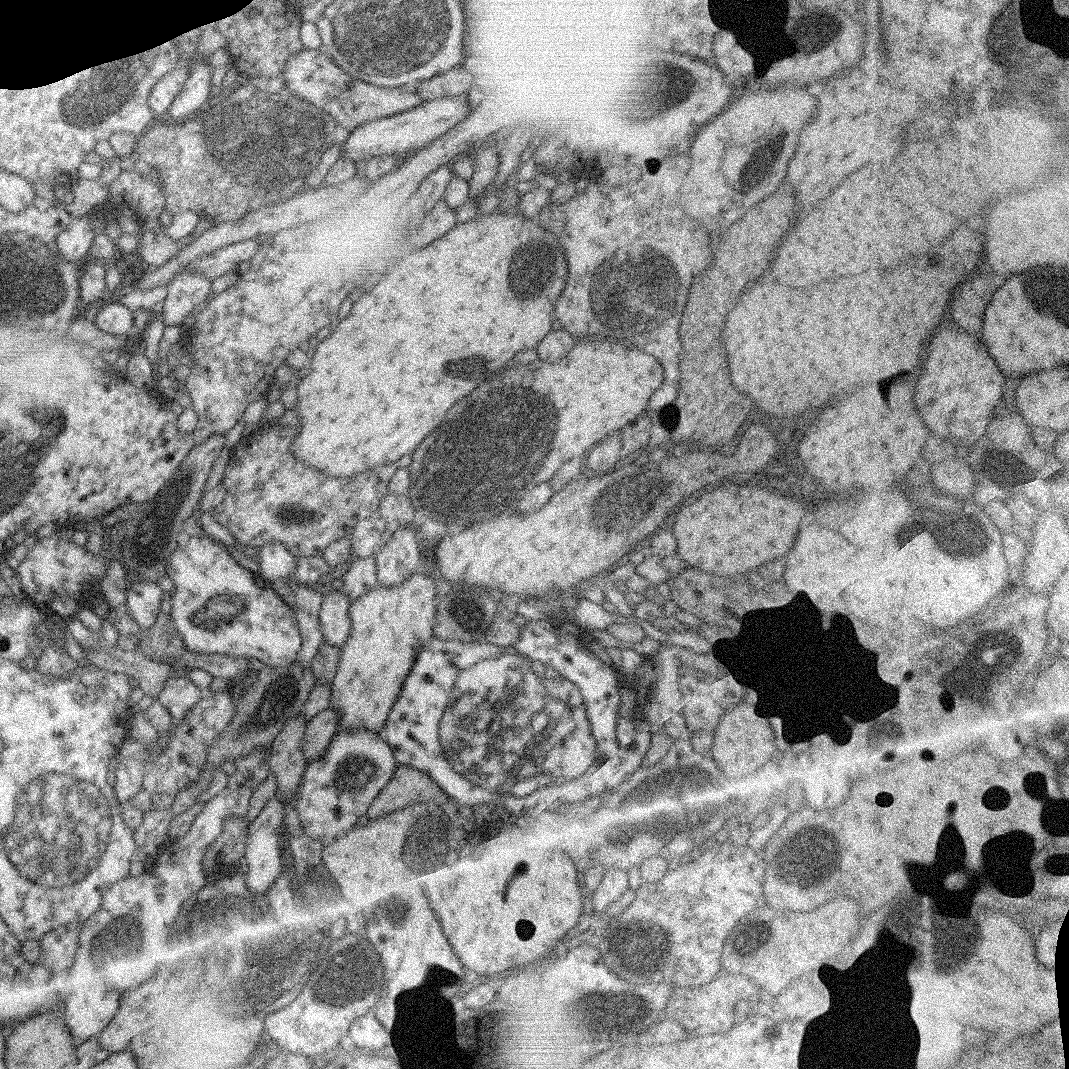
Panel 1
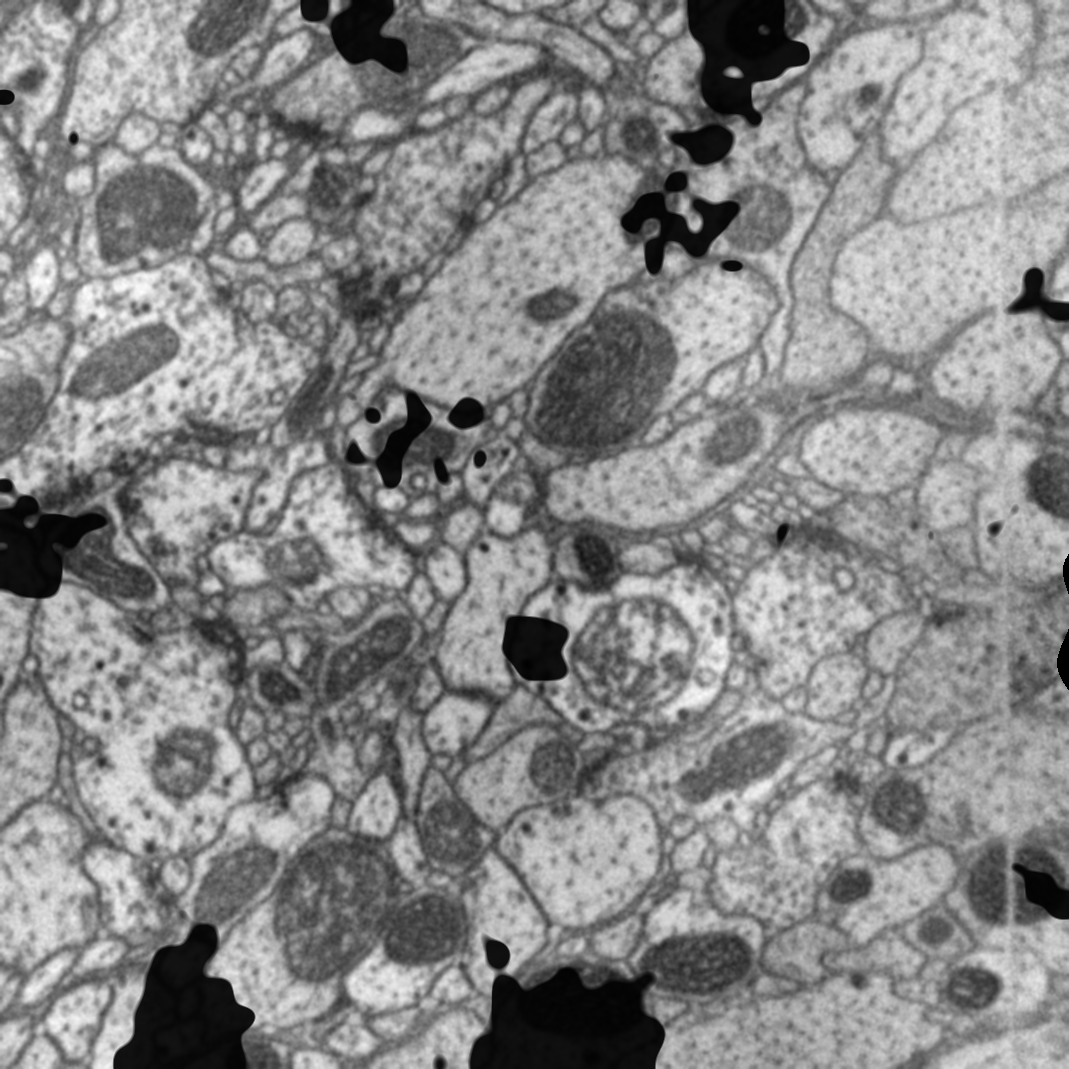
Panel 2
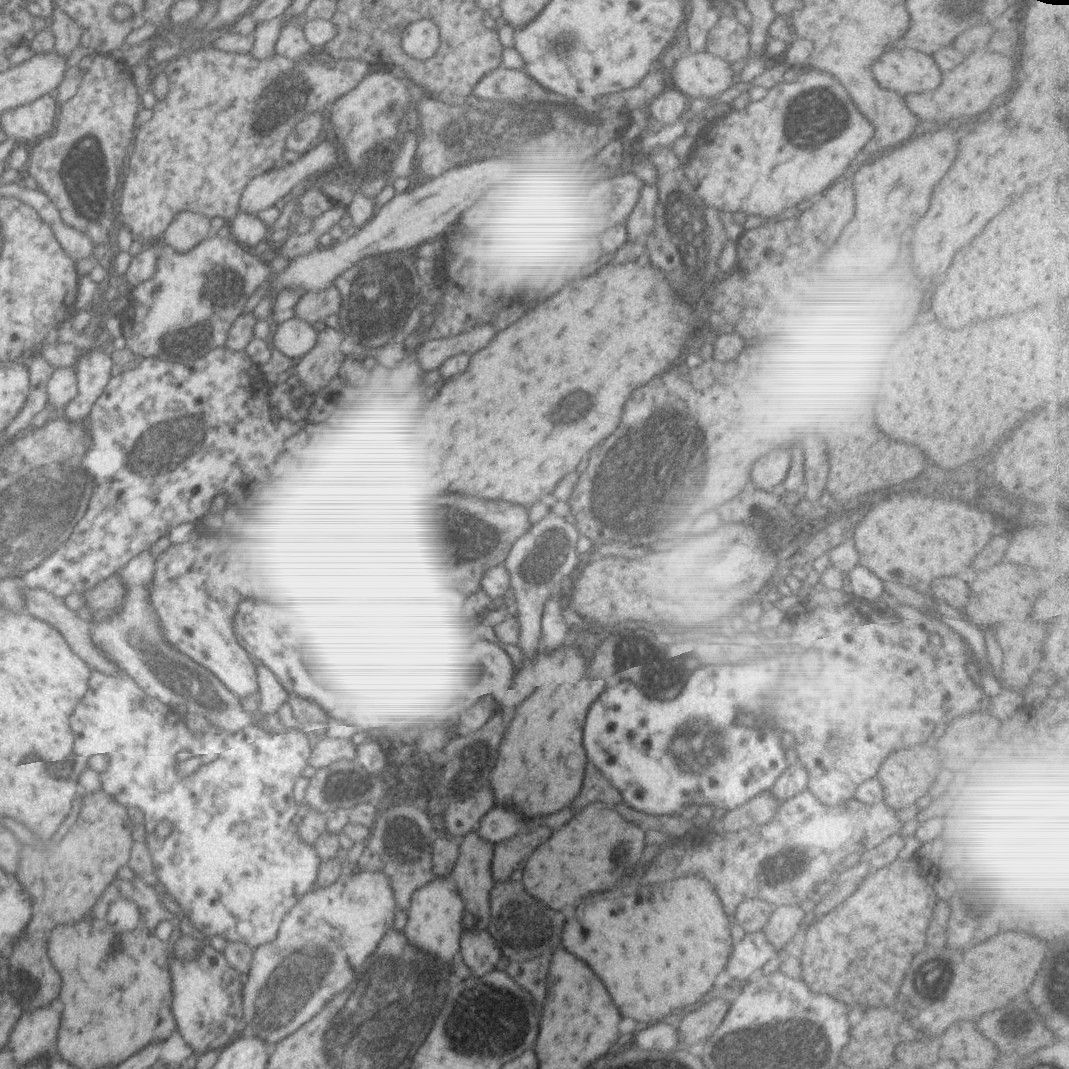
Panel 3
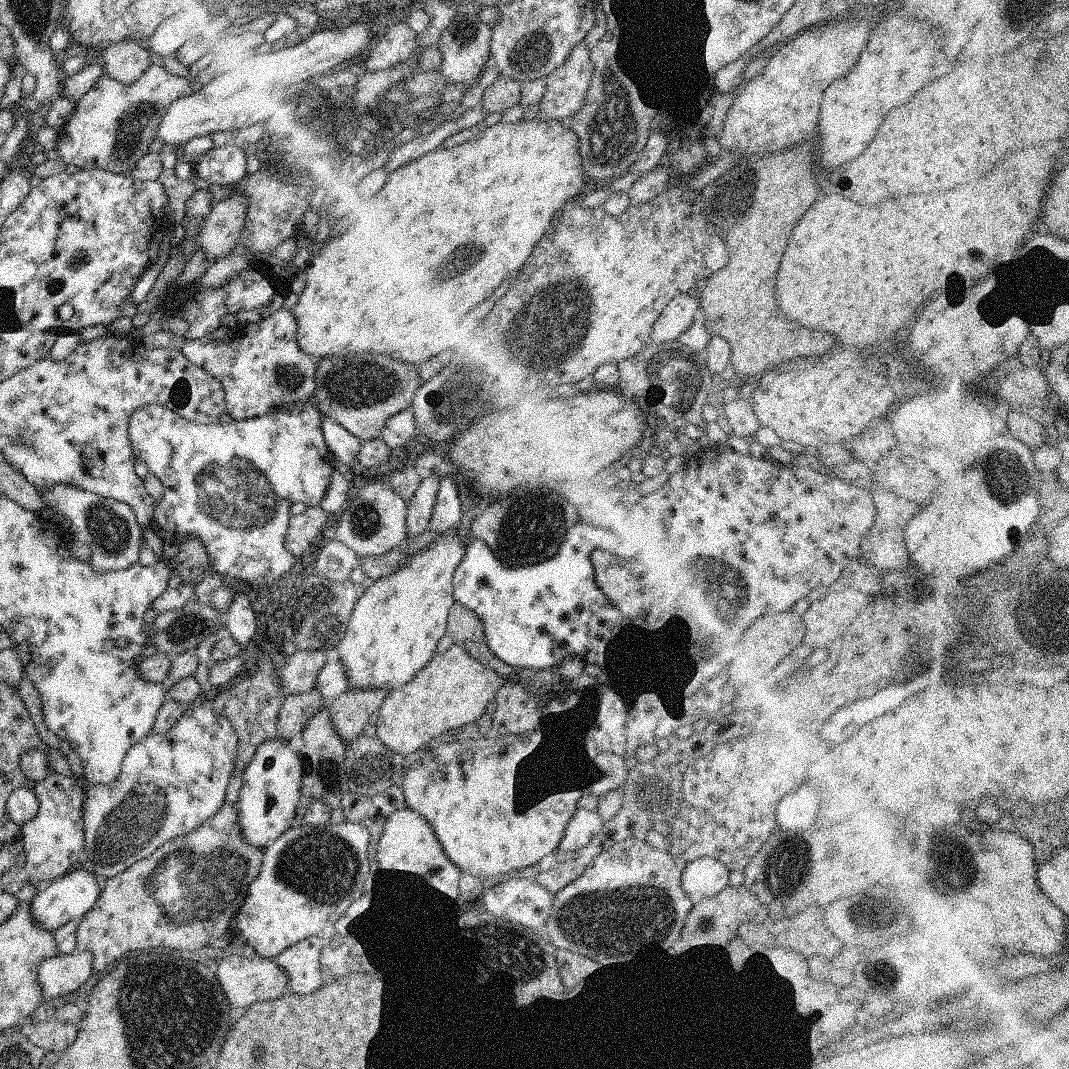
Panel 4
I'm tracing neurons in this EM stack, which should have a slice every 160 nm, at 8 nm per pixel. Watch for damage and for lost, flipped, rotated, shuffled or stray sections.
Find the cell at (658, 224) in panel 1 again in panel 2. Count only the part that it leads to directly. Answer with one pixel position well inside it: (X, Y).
(744, 192)

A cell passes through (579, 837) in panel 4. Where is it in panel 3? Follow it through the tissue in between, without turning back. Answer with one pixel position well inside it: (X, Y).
(755, 950)

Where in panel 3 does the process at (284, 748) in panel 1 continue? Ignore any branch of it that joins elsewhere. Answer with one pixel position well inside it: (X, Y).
(472, 874)

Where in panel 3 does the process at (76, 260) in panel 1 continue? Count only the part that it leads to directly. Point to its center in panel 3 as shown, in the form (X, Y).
(249, 230)

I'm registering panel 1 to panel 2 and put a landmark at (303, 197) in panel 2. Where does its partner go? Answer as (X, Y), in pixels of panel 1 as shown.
(178, 270)

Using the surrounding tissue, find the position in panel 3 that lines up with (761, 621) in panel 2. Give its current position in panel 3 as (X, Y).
(836, 707)

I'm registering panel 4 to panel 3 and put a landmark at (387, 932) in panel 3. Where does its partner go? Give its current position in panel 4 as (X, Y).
(241, 764)

